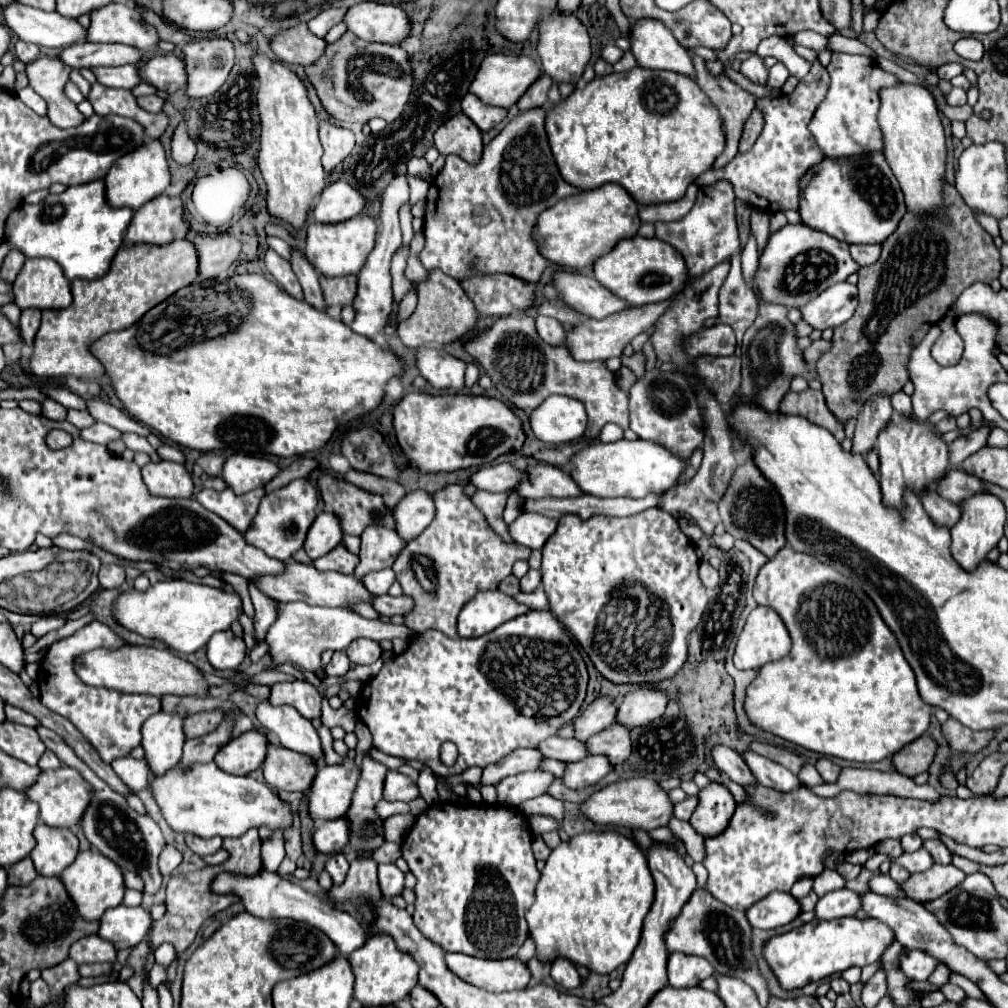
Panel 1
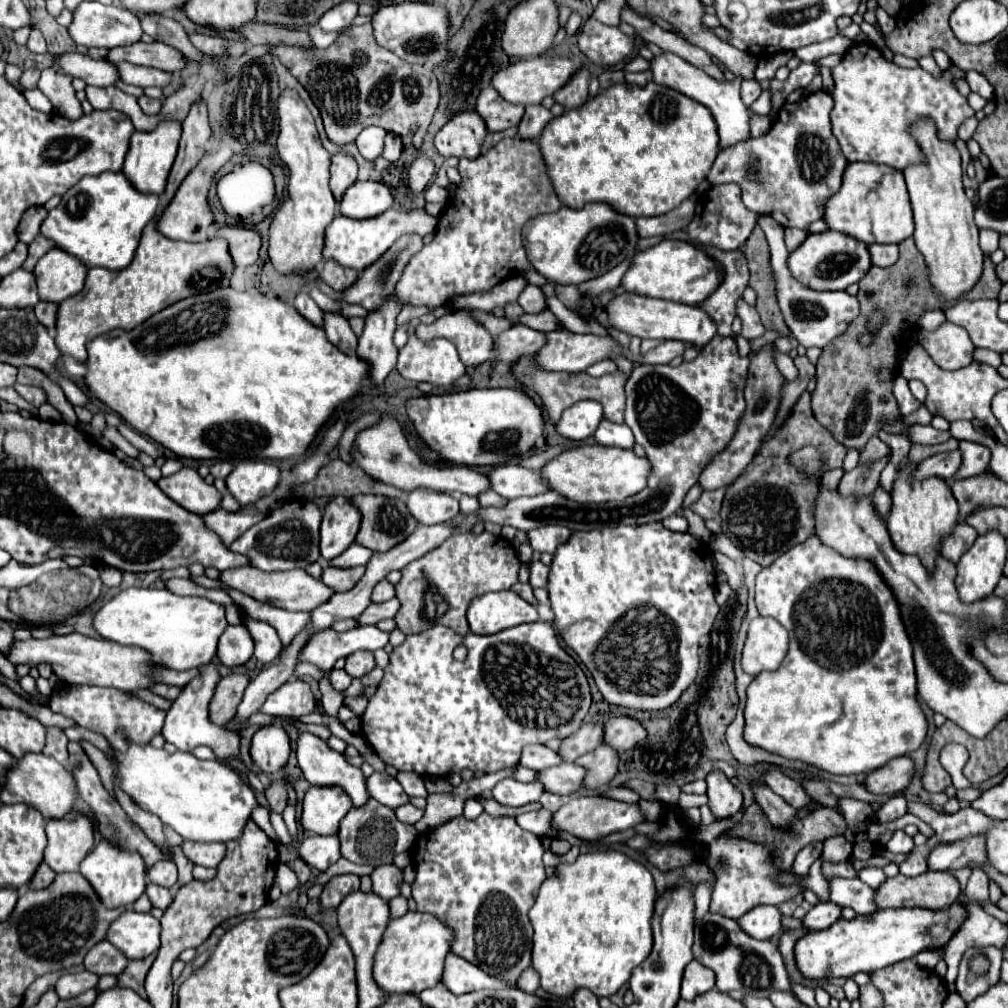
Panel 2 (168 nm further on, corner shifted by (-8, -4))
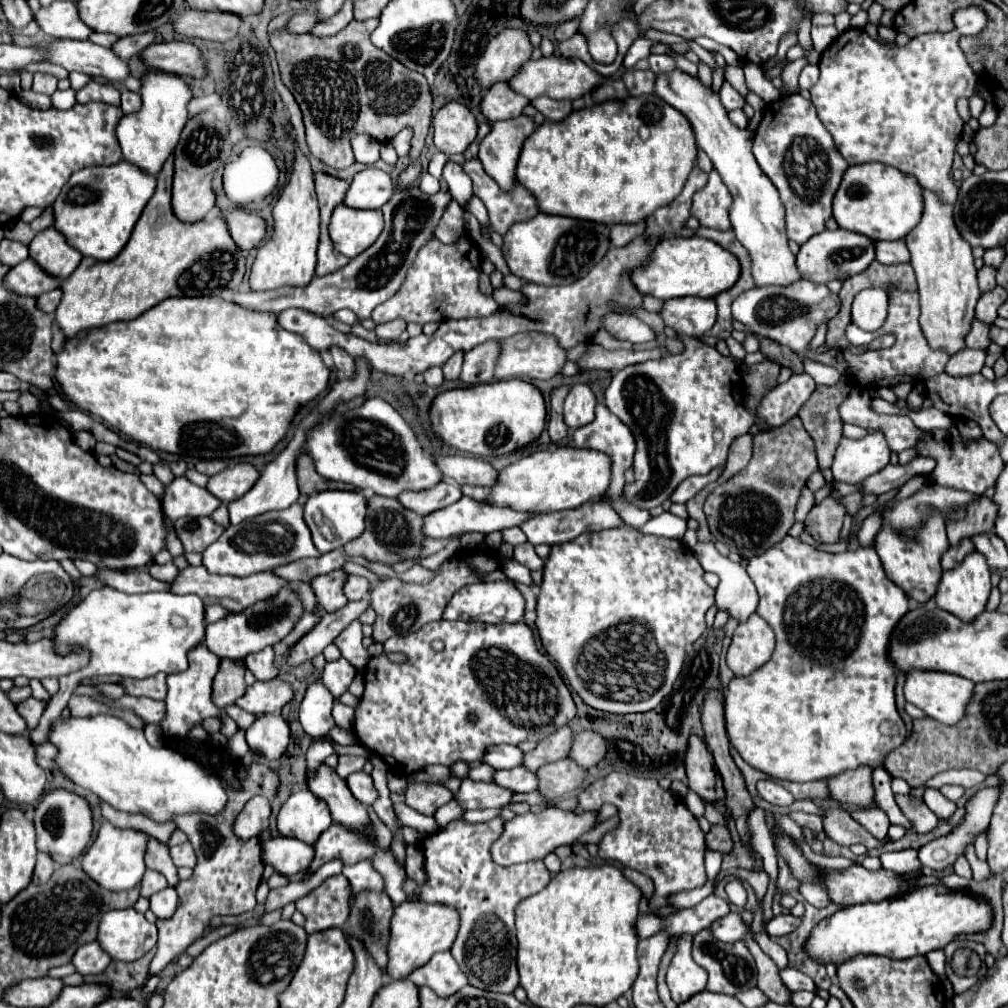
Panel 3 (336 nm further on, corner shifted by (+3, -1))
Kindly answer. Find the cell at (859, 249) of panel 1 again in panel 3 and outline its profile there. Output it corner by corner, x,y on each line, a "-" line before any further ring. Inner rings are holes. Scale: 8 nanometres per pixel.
903,239
899,241
877,241
877,261
883,265
897,265
897,263
909,263
911,255

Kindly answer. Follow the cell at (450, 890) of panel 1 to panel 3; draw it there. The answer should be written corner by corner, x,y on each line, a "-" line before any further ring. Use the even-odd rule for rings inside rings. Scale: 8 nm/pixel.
455,819
445,825
441,833
435,833
423,841
423,853
425,853
425,865
427,865
427,883
417,885
413,879
407,879
407,891
411,891
411,897
417,897
425,903
445,903
459,911
461,915
461,929
459,935
451,947
451,955
455,957
461,971
467,975
469,985
485,991
495,993
513,993
519,987
519,975
517,975
517,939
515,939
515,907
545,889
551,881
551,875
543,861
535,863
521,863
511,867
499,867
491,861
491,839
503,831
501,819
491,819
487,823
469,825
461,819

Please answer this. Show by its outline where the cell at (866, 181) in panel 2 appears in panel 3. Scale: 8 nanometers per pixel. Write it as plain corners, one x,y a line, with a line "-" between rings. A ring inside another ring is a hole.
883,163
853,165
843,175
841,187
833,199
833,217
841,229
867,235
873,241
903,239
923,213
923,189
913,175

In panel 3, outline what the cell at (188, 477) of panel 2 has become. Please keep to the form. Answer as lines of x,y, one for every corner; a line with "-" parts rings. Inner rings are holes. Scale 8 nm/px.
175,477
171,485
165,487
163,511
175,521
181,517
209,517
221,505
205,487
197,487
185,477

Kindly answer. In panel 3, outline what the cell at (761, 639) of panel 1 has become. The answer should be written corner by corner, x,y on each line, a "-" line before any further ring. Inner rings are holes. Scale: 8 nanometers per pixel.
757,613
735,629
733,641
727,651
727,665
735,675
747,677
765,665
775,649
773,629

